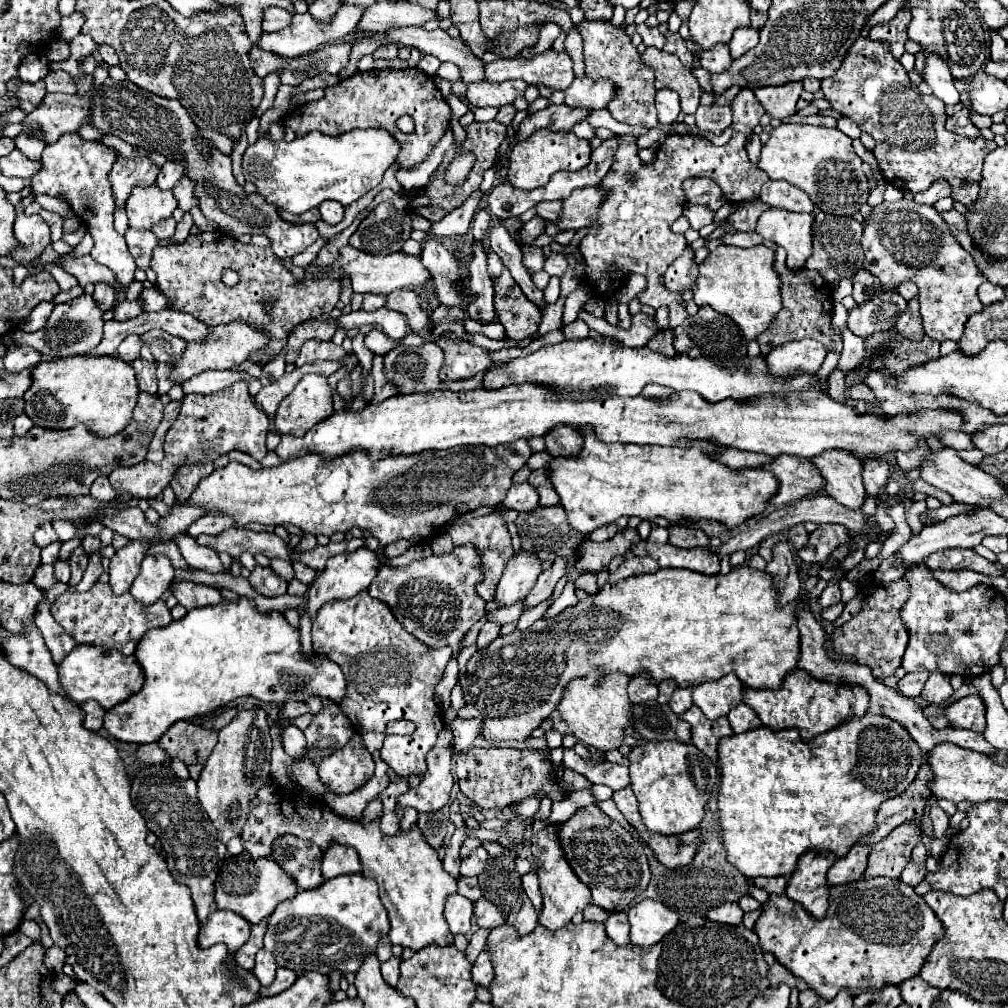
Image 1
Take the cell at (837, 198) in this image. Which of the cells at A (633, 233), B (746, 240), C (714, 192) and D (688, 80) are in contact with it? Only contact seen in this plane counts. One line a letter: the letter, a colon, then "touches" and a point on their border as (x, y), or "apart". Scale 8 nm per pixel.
A: touches (763, 172)
B: apart
C: apart
D: apart

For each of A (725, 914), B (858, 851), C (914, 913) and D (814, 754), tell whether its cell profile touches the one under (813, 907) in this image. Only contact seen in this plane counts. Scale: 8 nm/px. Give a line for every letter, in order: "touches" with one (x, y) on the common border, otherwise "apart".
A: apart
B: touches (828, 871)
C: touches (806, 908)
D: touches (807, 851)

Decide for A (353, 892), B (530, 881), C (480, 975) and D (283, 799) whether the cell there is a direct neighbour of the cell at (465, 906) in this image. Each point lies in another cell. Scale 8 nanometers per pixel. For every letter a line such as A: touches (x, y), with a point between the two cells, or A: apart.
A: apart
B: apart
C: apart
D: touches (444, 914)

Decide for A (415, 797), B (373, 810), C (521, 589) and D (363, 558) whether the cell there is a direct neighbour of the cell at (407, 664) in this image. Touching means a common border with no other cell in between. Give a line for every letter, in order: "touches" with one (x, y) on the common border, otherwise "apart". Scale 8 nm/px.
A: touches (430, 751)
B: touches (382, 806)
C: apart
D: touches (337, 599)

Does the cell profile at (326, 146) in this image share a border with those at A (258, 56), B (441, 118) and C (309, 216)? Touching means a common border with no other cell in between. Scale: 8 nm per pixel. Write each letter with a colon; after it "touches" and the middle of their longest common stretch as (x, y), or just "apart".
A: apart
B: touches (355, 128)
C: touches (296, 213)

